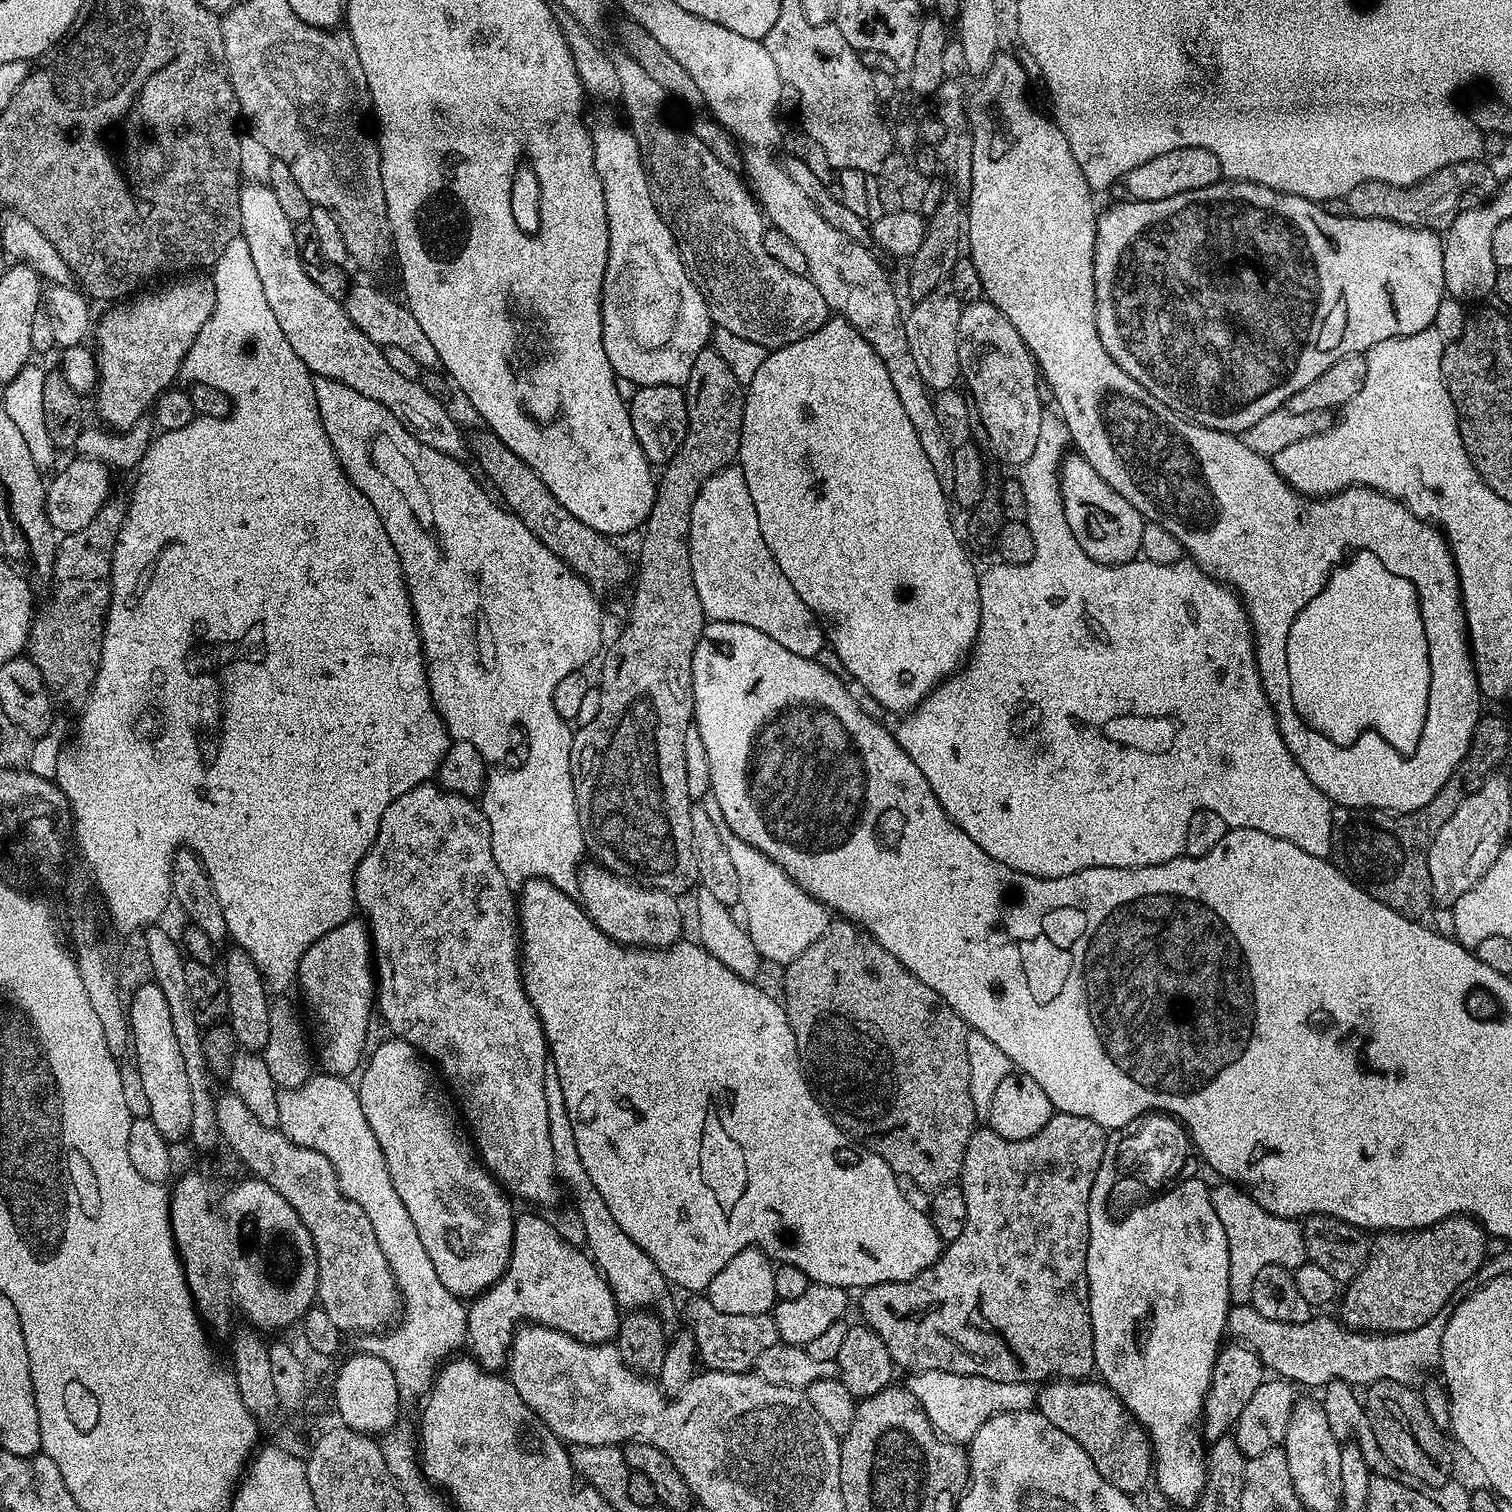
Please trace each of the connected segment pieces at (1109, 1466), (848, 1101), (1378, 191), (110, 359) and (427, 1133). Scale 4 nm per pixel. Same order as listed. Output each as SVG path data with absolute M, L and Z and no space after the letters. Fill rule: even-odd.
M1092 1378L1045 1383L1038 1392L1038 1410L1062 1434L1070 1434L1090 1454L1090 1462L1098 1466L1098 1474L1112 1486L1118 1486L1118 1490L1137 1494L1150 1484L1154 1476L1152 1443L1107 1384Z
M843 918L833 919L822 936L803 950L798 958L790 961L783 972L782 1003L794 1030L800 1063L819 1103L824 1105L825 1113L834 1121L835 1127L847 1132L853 1141L863 1144L867 1151L878 1154L897 1177L905 1181L913 1180L920 1188L937 1190L959 1181L966 1154L966 1142L970 1142L978 1127L978 1113L970 1098L970 1058L966 1058L966 1038L970 1029L962 1017L950 1010L950 1006L946 1006L944 999L934 990L930 990L926 982L914 978L914 974L910 974L910 970L906 970L906 966L902 966L902 962L898 962L898 958L894 958L894 954L883 948L865 928Z
M1483 159L1464 160L1460 164L1442 166L1434 174L1424 180L1417 180L1410 186L1399 188L1390 186L1387 179L1382 182L1366 182L1363 178L1350 190L1346 197L1349 202L1351 215L1358 218L1378 218L1399 224L1408 224L1411 228L1430 228L1433 230L1447 230L1454 222L1457 212L1461 211L1464 192L1472 196L1491 198L1498 187L1491 166Z
M188 274L176 278L173 284L165 288L156 288L153 292L141 291L131 298L113 303L104 317L94 324L94 355L96 358L96 412L109 424L112 430L125 430L143 419L145 412L169 388L177 383L183 359L186 358L198 330L206 326L216 301L216 287L211 278L204 274Z
M395 1038L387 1039L373 1052L371 1049L359 1073L358 1095L362 1114L366 1114L366 1122L370 1122L370 1130L374 1130L378 1146L382 1146L386 1166L390 1170L390 1182L394 1182L394 1190L398 1190L398 1198L402 1198L402 1206L406 1206L414 1222L414 1230L418 1230L418 1238L422 1238L422 1246L426 1246L430 1262L434 1262L434 1274L438 1274L438 1278L442 1278L442 1286L456 1296L475 1298L497 1284L508 1268L512 1253L513 1201L478 1159L477 1149L462 1127L457 1105L429 1061L416 1051L413 1044Z

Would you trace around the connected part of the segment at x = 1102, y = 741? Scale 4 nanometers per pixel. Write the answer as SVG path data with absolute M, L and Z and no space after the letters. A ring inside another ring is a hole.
M1056 414L1045 415L1042 426L1038 430L1038 442L1034 445L1034 454L1030 454L1030 458L1026 458L1026 462L1019 465L1018 468L1018 472L1020 472L1018 473L1018 479L1022 491L1026 494L1026 523L1030 534L1034 538L1034 546L1036 547L1034 558L1030 558L1030 562L1025 564L996 562L993 568L988 568L985 572L983 569L979 573L980 625L978 626L976 642L972 646L970 659L961 667L958 674L953 674L947 680L941 682L918 707L913 708L901 719L904 721L901 722L900 729L895 729L894 732L896 741L899 742L906 754L910 754L914 766L918 766L918 770L922 770L926 782L930 782L930 790L934 790L942 810L946 810L946 814L950 819L962 831L970 834L970 838L974 838L974 842L978 842L978 846L982 846L982 850L986 850L986 854L990 854L990 858L994 858L998 862L1002 862L1002 866L1010 866L1010 870L1018 870L1022 874L1030 874L1038 878L1062 878L1066 874L1078 874L1078 870L1090 870L1091 868L1145 868L1146 866L1165 864L1184 852L1190 818L1193 817L1195 811L1203 808L1217 811L1219 817L1224 818L1228 823L1229 828L1262 830L1262 834L1270 834L1274 838L1294 842L1294 846L1298 846L1298 850L1306 850L1306 854L1314 854L1325 858L1331 857L1334 805L1326 794L1322 794L1322 790L1318 790L1318 786L1314 786L1314 782L1310 782L1310 778L1306 778L1306 770L1302 770L1302 766L1298 766L1298 762L1290 754L1290 750L1278 730L1278 722L1272 709L1272 703L1268 701L1268 695L1260 681L1260 671L1256 669L1256 641L1252 638L1252 623L1248 620L1248 612L1244 608L1244 601L1227 584L1221 584L1212 576L1207 576L1193 560L1187 558L1174 562L1170 566L1162 566L1162 562L1150 562L1143 558L1127 560L1124 564L1103 564L1094 558L1090 558L1082 550L1082 546L1078 546L1078 538L1074 538L1073 532L1070 531L1070 522L1066 522L1066 510L1060 493L1060 469L1069 448L1068 427L1064 425L1063 420Z

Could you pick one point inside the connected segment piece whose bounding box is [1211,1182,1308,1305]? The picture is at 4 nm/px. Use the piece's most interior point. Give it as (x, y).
(1256, 1238)

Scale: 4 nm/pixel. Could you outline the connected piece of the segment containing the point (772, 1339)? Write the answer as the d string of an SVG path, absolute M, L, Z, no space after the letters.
M696 1298L688 1308L687 1327L696 1339L696 1350L699 1359L705 1369L713 1372L747 1372L756 1363L756 1359L762 1354L762 1350L770 1350L780 1340L776 1329L775 1319L769 1313L754 1314L722 1314L722 1310L714 1310L707 1298Z

